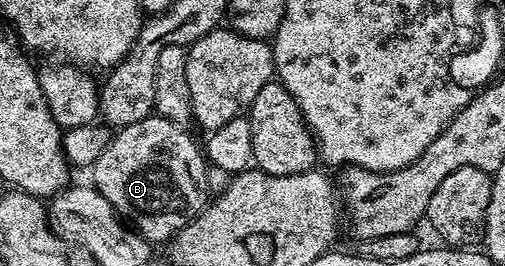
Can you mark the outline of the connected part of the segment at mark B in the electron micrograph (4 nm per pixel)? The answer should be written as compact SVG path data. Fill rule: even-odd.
M152 113L144 121L121 128L92 168L93 186L113 205L123 220L133 224L154 245L165 244L207 202L208 163L203 148L199 144L197 147L186 133L172 121Z

